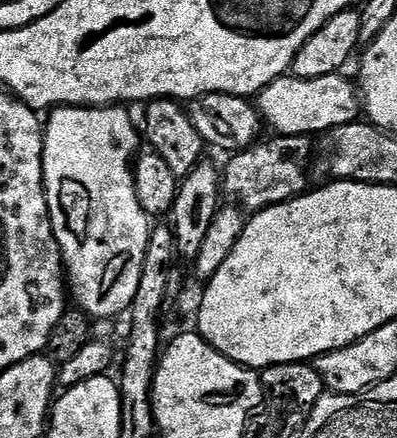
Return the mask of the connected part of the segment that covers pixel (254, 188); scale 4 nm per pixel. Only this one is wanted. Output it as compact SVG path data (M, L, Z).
M282 135L258 141L244 151L236 152L233 159L223 167L223 191L230 195L234 204L240 205L246 212L256 213L265 207L274 207L296 199L298 195L310 190L309 175L305 166L315 155L315 143L312 138L299 135Z

